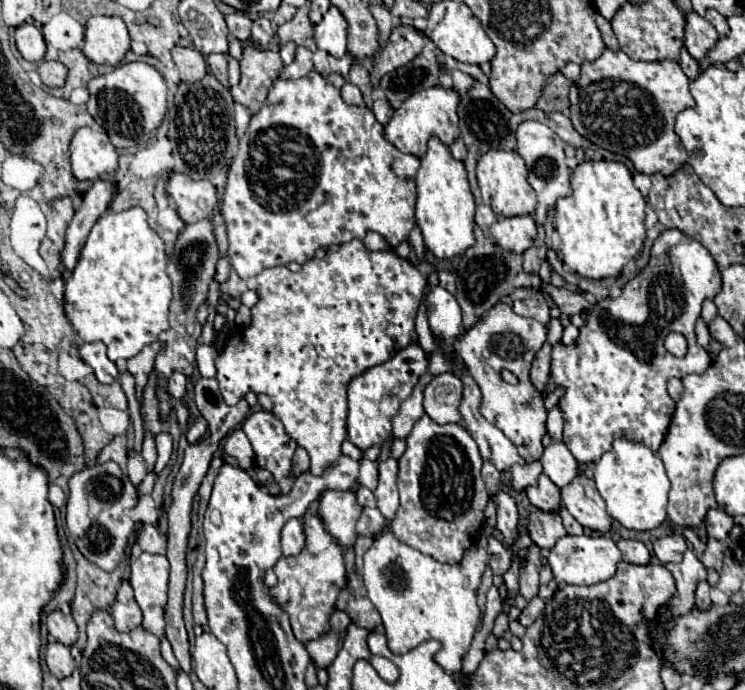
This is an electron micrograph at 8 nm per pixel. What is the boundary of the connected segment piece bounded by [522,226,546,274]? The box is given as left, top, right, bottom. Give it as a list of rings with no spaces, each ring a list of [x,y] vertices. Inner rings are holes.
[[[538,228],[538,236],[534,240],[534,246],[528,248],[524,254],[524,272],[526,274],[538,274],[540,264],[546,260],[546,246],[544,246],[544,228]]]

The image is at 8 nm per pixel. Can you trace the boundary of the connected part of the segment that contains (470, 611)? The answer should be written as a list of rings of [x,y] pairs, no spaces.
[[[390,530],[376,536],[372,548],[364,554],[362,580],[364,580],[370,602],[378,608],[382,616],[390,650],[394,654],[404,654],[426,640],[438,640],[442,644],[442,658],[436,658],[436,662],[448,674],[458,672],[462,668],[462,658],[466,656],[472,644],[472,638],[478,630],[478,624],[480,624],[480,608],[476,604],[476,592],[478,592],[486,566],[488,566],[488,556],[480,556],[480,548],[476,546],[468,548],[464,552],[464,558],[458,564],[442,564],[430,558],[428,554],[422,554],[398,542]]]

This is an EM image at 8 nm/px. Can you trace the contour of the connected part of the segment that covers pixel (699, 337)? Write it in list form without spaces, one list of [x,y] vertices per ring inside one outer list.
[[[698,318],[696,322],[696,342],[702,346],[702,348],[708,348],[708,342],[710,342],[710,334],[708,334],[708,326],[702,318]]]

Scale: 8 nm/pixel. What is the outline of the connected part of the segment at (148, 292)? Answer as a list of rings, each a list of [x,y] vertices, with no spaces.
[[[142,208],[124,212],[108,210],[92,226],[90,236],[82,248],[80,262],[72,276],[66,280],[66,316],[72,320],[74,330],[84,342],[104,342],[112,362],[136,356],[146,344],[158,340],[158,334],[168,326],[168,306],[172,300],[172,286],[166,274],[164,242],[148,226]]]

